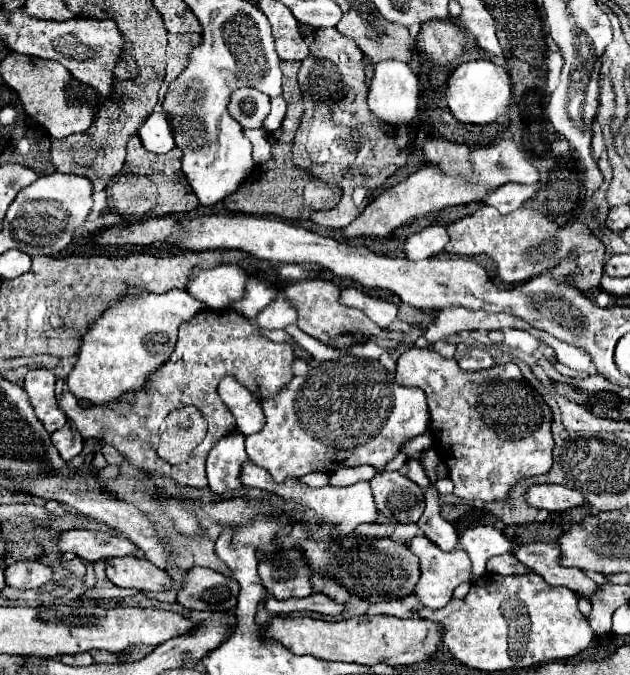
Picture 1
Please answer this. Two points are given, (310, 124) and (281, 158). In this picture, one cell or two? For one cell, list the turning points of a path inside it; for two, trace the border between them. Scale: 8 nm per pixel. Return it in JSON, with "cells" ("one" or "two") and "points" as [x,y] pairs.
{"cells":"two","points":[[299,71],[298,81],[303,93],[304,112],[293,140],[293,162],[299,168],[308,170],[315,178],[320,178],[323,182],[332,183]]}

